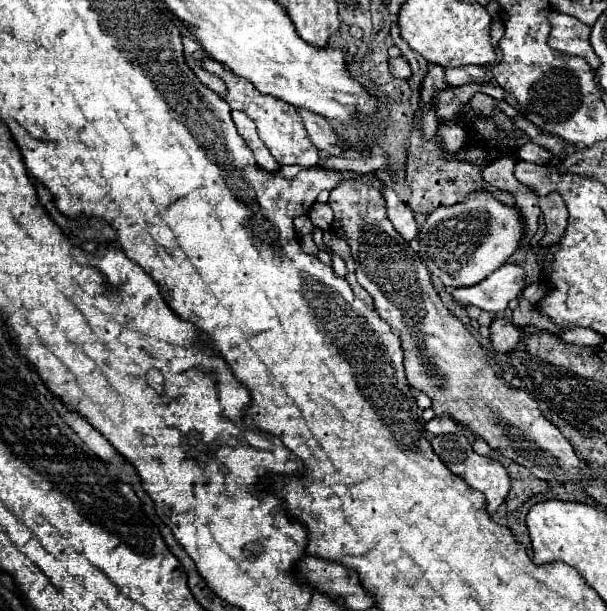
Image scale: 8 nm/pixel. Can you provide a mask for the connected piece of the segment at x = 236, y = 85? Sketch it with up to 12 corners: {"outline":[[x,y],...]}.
{"outline":[[207,54],[201,66],[227,84],[225,102],[257,124],[281,166],[319,162],[301,114],[261,94]]}

